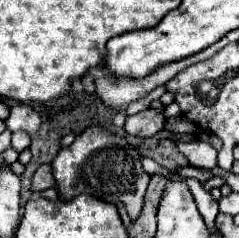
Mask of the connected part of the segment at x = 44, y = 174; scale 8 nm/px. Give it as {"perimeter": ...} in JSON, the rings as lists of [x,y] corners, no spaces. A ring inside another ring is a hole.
{"perimeter":[[[42,164],[42,166],[36,170],[34,178],[32,178],[32,192],[34,192],[34,194],[40,194],[40,192],[46,190],[46,188],[56,188],[54,178],[52,178],[52,170],[50,170],[50,164]]]}

